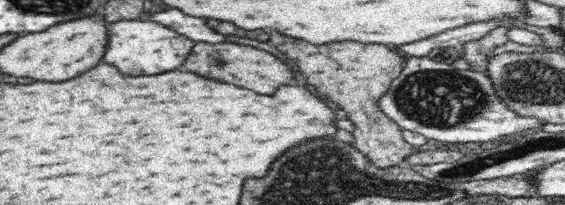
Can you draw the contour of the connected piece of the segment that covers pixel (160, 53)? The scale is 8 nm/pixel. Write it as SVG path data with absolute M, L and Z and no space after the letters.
M117 20L108 26L109 46L103 62L117 66L119 72L129 76L151 76L175 70L183 64L195 42L158 21Z

